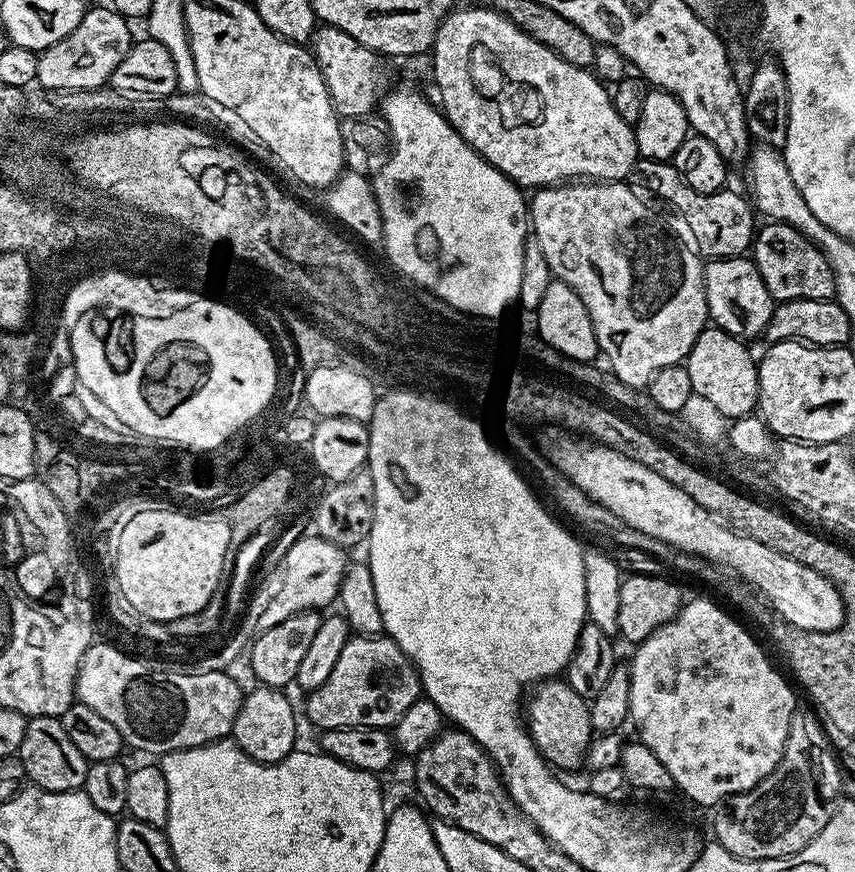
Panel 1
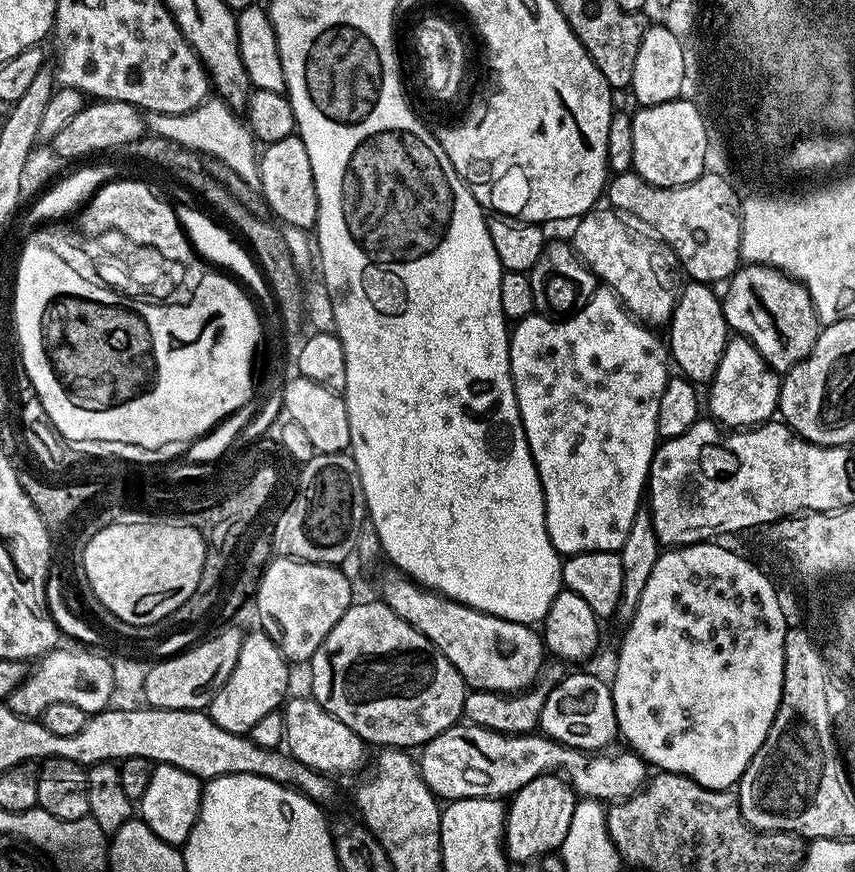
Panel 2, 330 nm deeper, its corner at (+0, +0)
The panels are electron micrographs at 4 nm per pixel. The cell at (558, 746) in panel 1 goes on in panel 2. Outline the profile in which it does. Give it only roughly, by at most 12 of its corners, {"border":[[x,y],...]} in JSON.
{"border":[[399,570],[378,596],[469,689],[539,681],[535,627],[459,604]]}

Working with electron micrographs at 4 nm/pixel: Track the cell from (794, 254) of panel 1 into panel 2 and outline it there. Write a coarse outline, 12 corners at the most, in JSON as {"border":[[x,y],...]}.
{"border":[[744,264],[727,281],[729,329],[774,371],[810,354],[822,325],[799,280]]}

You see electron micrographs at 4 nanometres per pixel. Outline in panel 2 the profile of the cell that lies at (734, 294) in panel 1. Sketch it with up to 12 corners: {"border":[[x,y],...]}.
{"border":[[733,335],[707,385],[711,419],[728,430],[769,423],[781,377]]}

